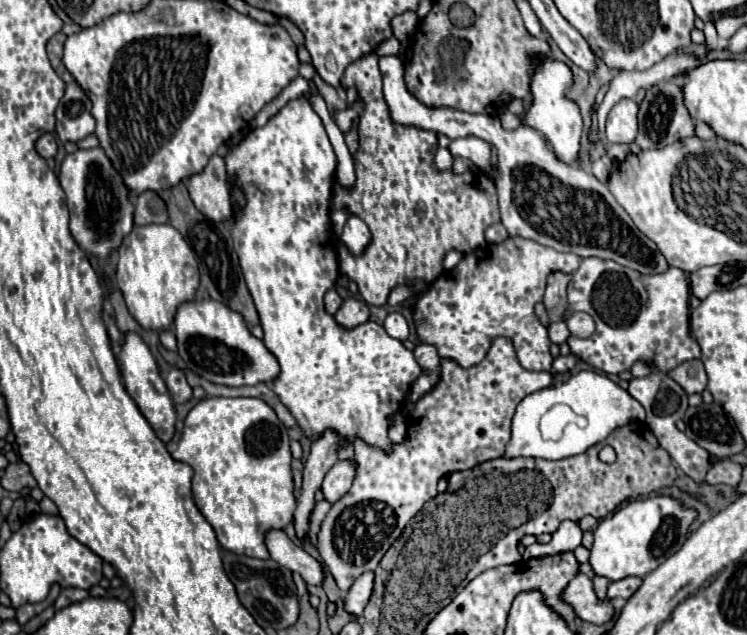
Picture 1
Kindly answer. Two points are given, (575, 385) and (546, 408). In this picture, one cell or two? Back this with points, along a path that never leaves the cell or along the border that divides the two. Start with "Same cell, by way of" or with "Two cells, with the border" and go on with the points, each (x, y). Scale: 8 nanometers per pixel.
Same cell, by way of (560, 399), (549, 402)

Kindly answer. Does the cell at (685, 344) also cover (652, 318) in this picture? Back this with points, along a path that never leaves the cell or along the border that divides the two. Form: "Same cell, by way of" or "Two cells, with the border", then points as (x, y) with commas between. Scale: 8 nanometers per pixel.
Same cell, by way of (668, 310), (660, 307)

